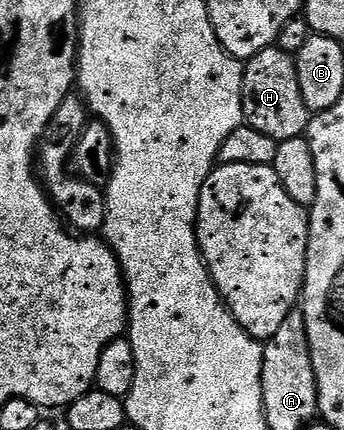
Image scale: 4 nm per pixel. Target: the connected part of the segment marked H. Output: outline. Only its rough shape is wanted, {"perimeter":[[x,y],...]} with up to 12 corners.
{"perimeter":[[247,59],[244,122],[276,142],[307,131],[296,59]]}

